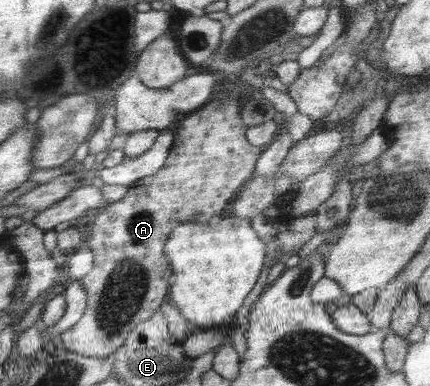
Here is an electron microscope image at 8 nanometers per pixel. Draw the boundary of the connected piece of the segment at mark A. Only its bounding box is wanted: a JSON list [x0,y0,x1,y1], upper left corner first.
[61,89,267,357]

